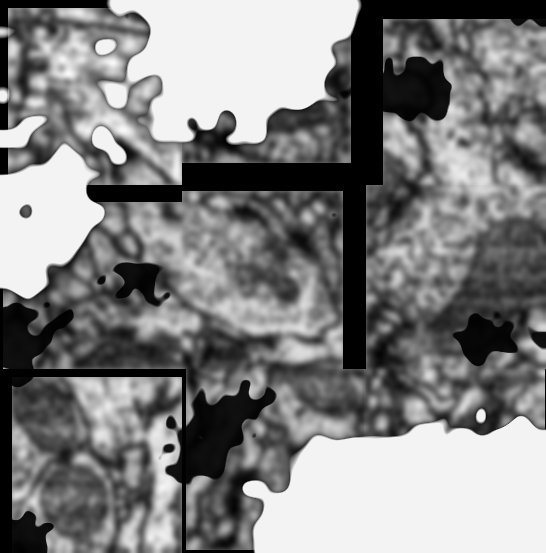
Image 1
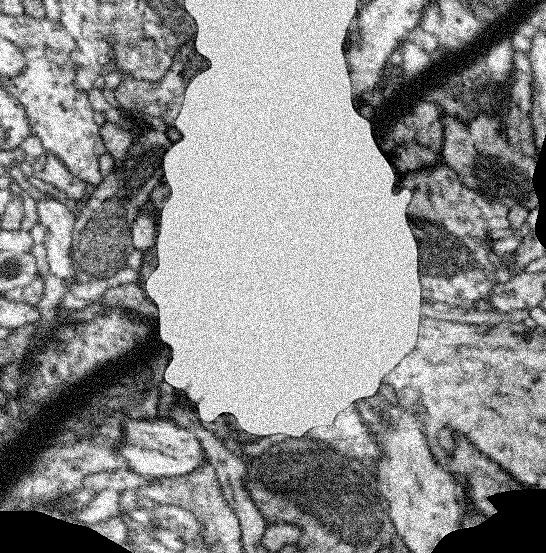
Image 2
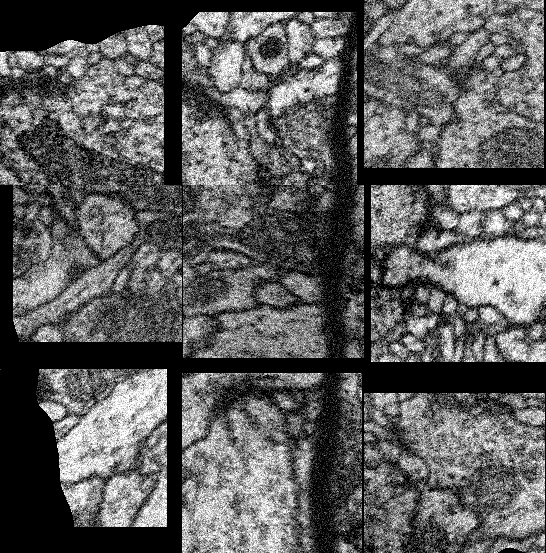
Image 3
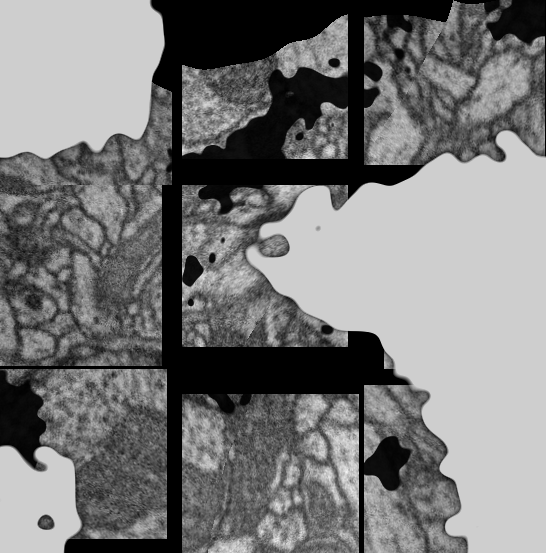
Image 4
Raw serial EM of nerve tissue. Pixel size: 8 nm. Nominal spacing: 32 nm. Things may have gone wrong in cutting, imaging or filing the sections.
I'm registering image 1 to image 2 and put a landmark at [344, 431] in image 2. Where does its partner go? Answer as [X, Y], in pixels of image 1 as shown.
[175, 335]

